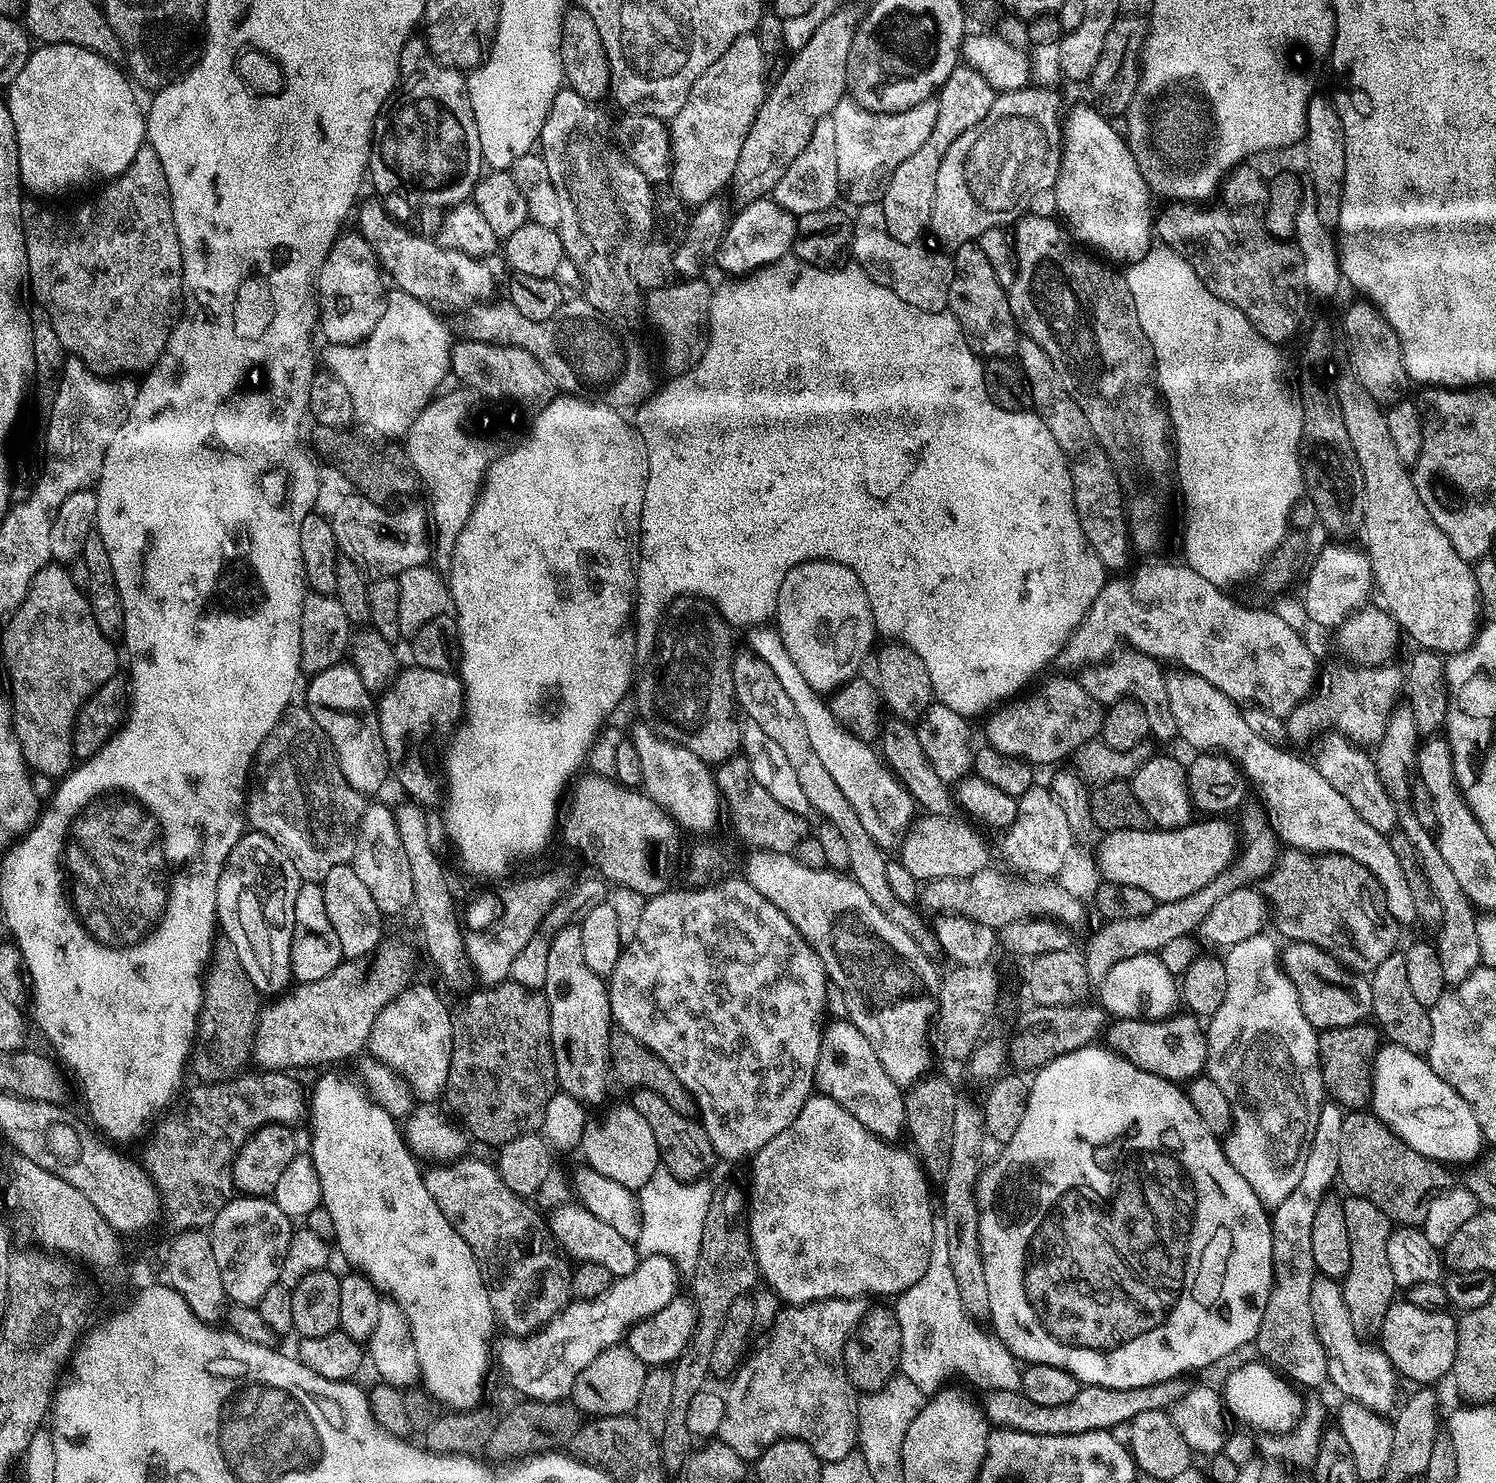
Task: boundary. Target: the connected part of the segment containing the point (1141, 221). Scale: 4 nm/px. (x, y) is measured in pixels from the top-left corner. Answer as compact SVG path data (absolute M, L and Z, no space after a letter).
M1076 108L1072 112L1072 121L1069 124L1067 121L1066 145L1062 150L1062 171L1054 189L1056 210L1061 217L1064 215L1063 223L1067 231L1081 245L1089 244L1090 247L1097 248L1101 252L1099 255L1109 256L1104 258L1113 265L1127 266L1141 260L1154 246L1154 196L1148 190L1148 183L1144 181L1134 154L1128 149L1127 139L1112 129L1111 119L1105 118L1099 111L1096 112Z

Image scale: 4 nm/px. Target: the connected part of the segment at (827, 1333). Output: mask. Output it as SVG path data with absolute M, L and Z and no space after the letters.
M849 1296L847 1300L818 1300L815 1304L797 1304L795 1306L781 1307L781 1312L777 1314L776 1321L773 1322L773 1332L764 1340L764 1345L760 1349L753 1351L751 1355L745 1359L744 1363L736 1369L731 1377L730 1383L727 1385L728 1392L724 1396L726 1402L726 1418L722 1420L718 1439L726 1446L730 1446L730 1450L734 1450L734 1454L738 1454L745 1462L751 1461L753 1458L762 1455L766 1449L774 1442L779 1440L801 1440L806 1442L814 1450L814 1454L821 1462L838 1462L839 1459L846 1458L847 1455L855 1453L858 1448L858 1406L860 1405L858 1393L853 1384L848 1381L846 1374L846 1366L844 1365L844 1343L848 1340L849 1332L854 1331L860 1320L868 1312L870 1304L866 1302L864 1296Z

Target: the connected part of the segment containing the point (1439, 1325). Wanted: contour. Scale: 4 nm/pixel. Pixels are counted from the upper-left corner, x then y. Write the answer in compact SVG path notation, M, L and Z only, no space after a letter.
M1393 1302L1379 1326L1378 1346L1405 1381L1413 1380L1416 1386L1432 1386L1437 1383L1435 1380L1447 1377L1454 1366L1457 1323L1457 1317L1448 1312L1418 1310L1418 1306L1407 1302Z

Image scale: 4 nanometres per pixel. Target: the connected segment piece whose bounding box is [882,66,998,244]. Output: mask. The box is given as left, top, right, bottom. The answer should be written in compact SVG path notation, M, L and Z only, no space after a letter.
M958 66L946 78L938 93L938 122L934 122L934 131L930 138L917 152L910 154L898 170L890 178L884 191L883 206L886 218L886 230L890 230L890 238L898 238L898 242L917 243L920 236L932 223L932 207L934 206L934 186L938 178L938 166L942 166L942 158L946 150L966 130L976 128L990 114L990 106L994 106L997 91L978 74L978 70L967 66Z

